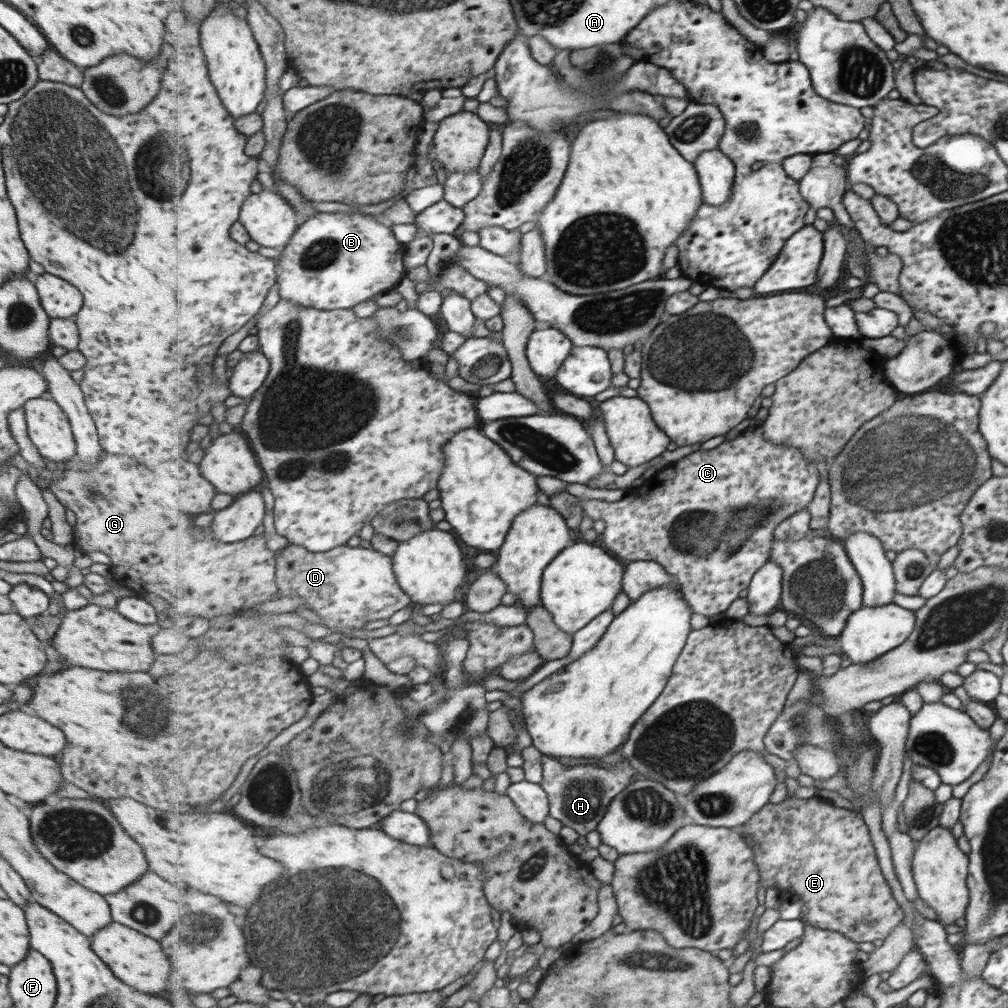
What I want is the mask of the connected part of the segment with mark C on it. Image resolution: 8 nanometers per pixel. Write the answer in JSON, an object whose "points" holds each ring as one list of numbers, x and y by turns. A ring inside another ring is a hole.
{"points":[[762,425,757,426,752,431,741,432,732,440,724,441,714,449,695,451,677,462,662,468,656,472,652,477,646,480,642,486,628,491,618,501,606,502,605,500,589,499,584,501,584,515,594,520,603,520,605,526,602,533,603,542,606,549,616,554,621,559,629,559,630,561,638,560,656,560,659,564,663,564,666,569,673,576,676,577,677,582,681,585,681,591,685,599,690,603,690,606,697,614,703,614,707,618,716,616,725,612,739,596,745,588,749,588,756,572,772,558,773,539,776,528,793,516,796,512,801,512,808,508,813,502,819,486,819,470,815,465,815,461,808,459,801,449,797,447,790,447,787,445,780,445,765,438,764,428]]}

